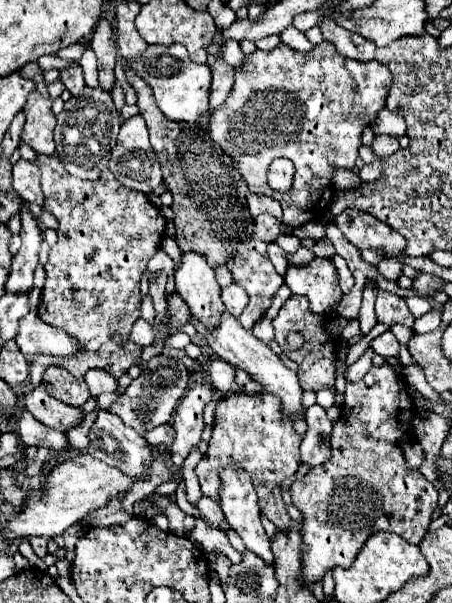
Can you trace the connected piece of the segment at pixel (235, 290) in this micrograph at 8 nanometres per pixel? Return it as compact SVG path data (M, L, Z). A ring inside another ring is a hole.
M237 283L225 287L225 289L221 291L221 299L223 299L227 311L229 311L233 317L239 317L239 315L243 313L243 309L247 307L247 303L249 303L249 297L247 297L245 289L243 289L241 285L237 285Z

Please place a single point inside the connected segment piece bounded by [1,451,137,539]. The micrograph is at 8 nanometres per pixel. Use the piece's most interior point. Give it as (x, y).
(81, 484)

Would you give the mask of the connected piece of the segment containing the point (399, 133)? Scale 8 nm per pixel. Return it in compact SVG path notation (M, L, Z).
M381 109L371 123L371 129L375 135L391 135L391 137L403 137L405 135L405 121L397 115L391 113L389 109Z

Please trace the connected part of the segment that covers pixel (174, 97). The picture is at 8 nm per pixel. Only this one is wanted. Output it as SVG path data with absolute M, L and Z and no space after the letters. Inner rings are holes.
M181 43L175 45L149 45L147 51L135 61L135 71L151 85L155 93L157 107L165 117L173 121L195 123L209 109L209 91L211 91L211 69L207 65L193 63L187 49Z

